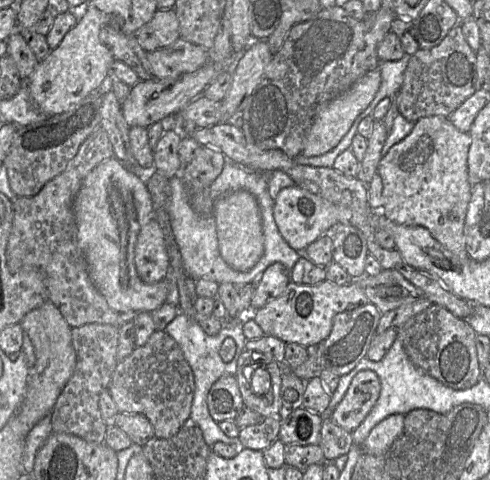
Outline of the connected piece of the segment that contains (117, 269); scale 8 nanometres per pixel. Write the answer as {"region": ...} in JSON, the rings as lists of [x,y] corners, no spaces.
{"region":[[[111,157],[85,177],[74,199],[73,209],[77,223],[77,243],[86,259],[89,277],[109,307],[118,313],[151,312],[163,305],[168,295],[167,282],[144,283],[135,265],[138,235],[154,214],[145,182],[130,167],[116,157]]]}

